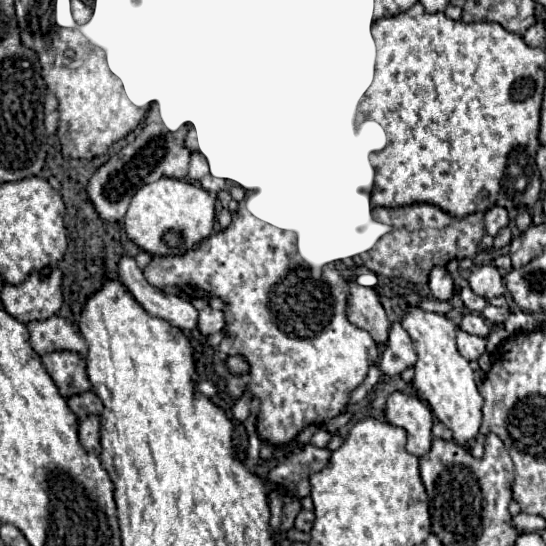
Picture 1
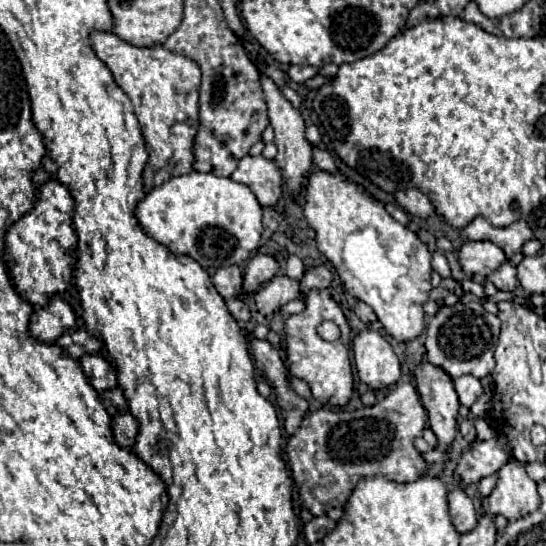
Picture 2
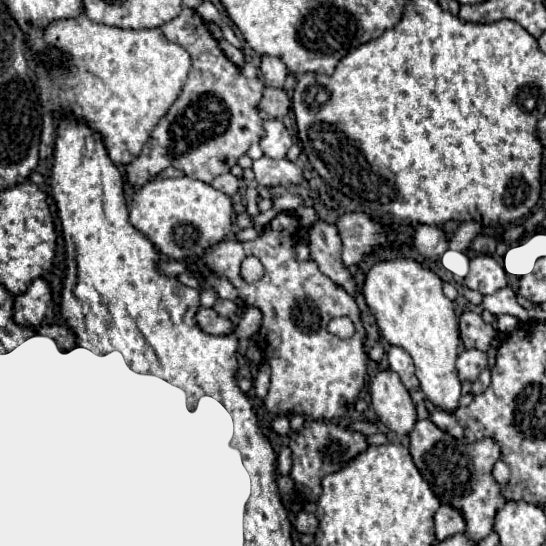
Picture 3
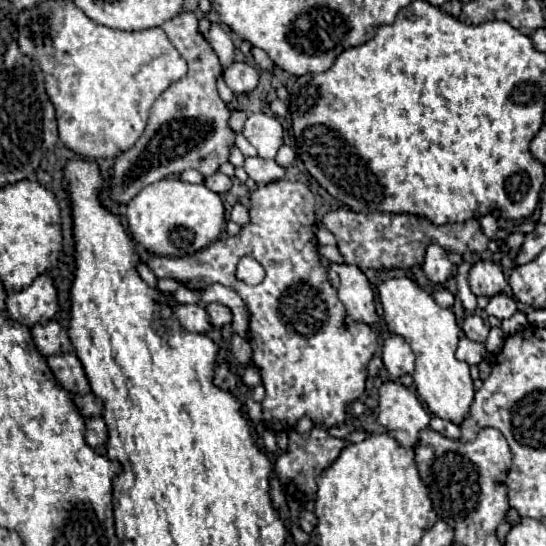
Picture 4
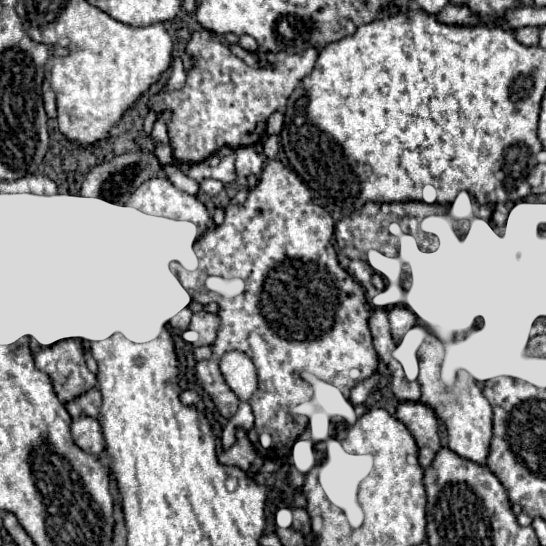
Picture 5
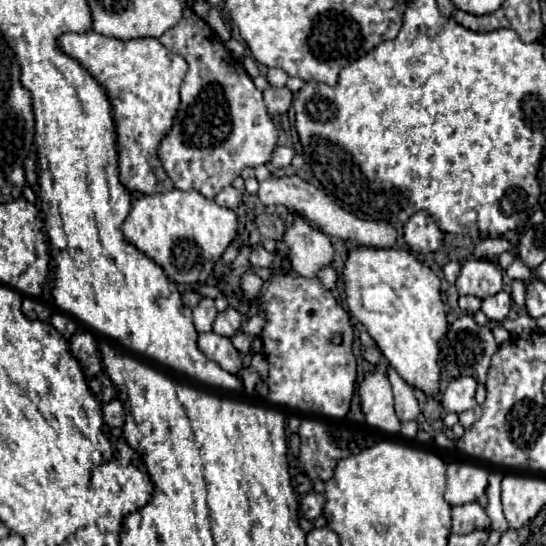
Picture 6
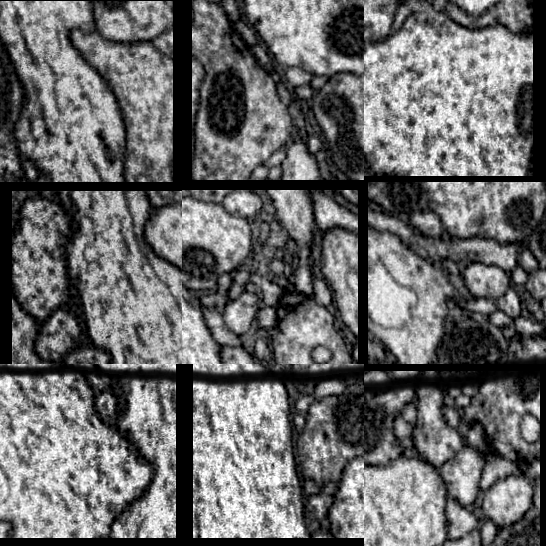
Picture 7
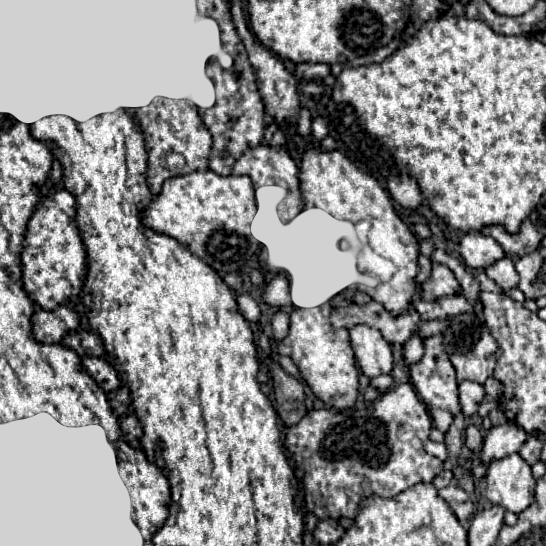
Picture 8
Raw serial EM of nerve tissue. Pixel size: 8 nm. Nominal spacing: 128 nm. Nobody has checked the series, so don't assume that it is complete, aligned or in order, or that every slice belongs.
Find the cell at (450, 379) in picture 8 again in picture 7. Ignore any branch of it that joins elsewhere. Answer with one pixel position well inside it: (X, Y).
(436, 442)

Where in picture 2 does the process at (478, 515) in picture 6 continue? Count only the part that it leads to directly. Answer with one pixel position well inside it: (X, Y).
(464, 517)

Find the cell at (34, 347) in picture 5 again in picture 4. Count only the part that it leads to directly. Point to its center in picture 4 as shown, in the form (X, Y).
(51, 339)

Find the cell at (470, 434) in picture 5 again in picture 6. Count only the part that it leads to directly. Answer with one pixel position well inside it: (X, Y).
(401, 301)

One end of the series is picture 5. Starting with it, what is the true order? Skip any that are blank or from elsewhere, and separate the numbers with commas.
5, 1, 4, 3, 6, 7, 2, 8

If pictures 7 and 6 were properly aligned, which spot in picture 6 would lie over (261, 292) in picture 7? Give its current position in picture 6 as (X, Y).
(260, 287)

